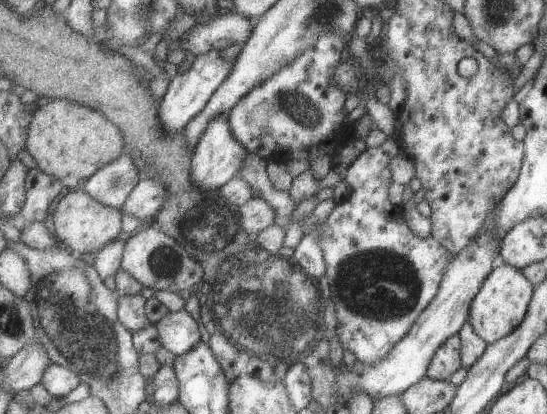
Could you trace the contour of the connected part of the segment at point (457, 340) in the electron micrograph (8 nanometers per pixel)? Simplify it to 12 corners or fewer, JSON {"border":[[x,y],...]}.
{"border":[[449,337],[426,377],[449,381],[462,366],[462,338]]}

